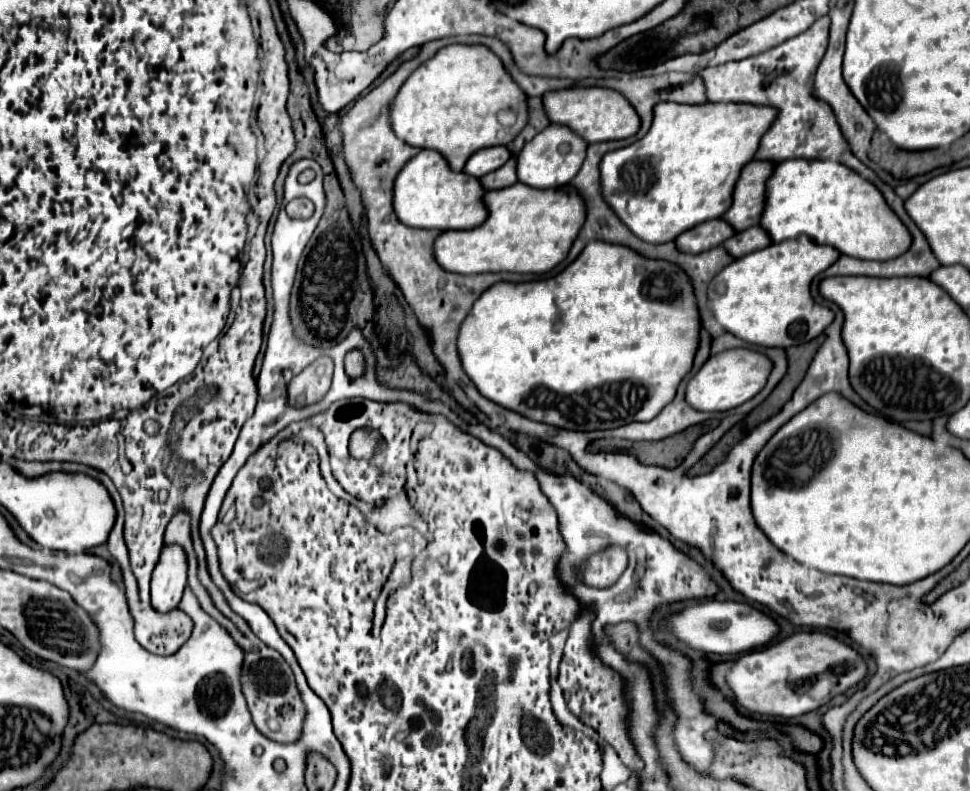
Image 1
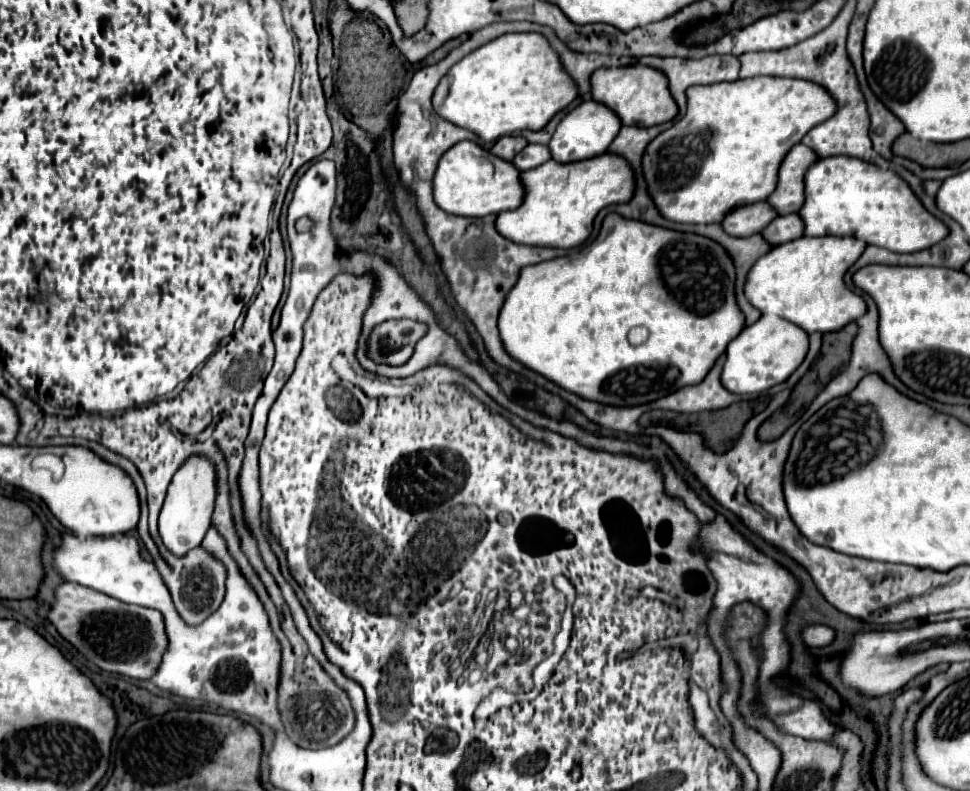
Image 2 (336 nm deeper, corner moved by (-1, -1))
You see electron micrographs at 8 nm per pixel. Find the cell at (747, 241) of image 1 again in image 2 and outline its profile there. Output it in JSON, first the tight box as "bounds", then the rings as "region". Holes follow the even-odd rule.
{"bounds":[760,213,804,247],"region":[[[792,213],[792,215],[776,217],[768,227],[764,227],[760,231],[760,235],[774,247],[774,245],[782,245],[792,239],[798,239],[802,235],[802,231],[804,231],[802,219],[796,213]]]}

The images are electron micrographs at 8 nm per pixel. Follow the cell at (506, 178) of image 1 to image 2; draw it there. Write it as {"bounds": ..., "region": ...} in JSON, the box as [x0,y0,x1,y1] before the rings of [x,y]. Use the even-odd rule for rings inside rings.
{"bounds":[512,145,550,171],"region":[[[528,145],[526,149],[522,149],[514,159],[512,159],[512,165],[518,169],[518,171],[528,171],[528,169],[534,169],[542,163],[546,163],[550,159],[550,151],[546,145]]]}

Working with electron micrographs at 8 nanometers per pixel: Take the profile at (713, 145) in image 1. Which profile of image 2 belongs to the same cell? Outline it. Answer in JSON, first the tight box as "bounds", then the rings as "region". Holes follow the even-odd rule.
{"bounds":[642,77,836,225],"region":[[[754,77],[754,79],[738,79],[734,83],[690,87],[686,91],[686,99],[688,99],[688,105],[686,105],[684,117],[678,119],[670,129],[662,131],[656,139],[652,139],[648,143],[648,149],[644,151],[644,157],[642,157],[642,175],[644,175],[646,187],[648,187],[648,195],[652,197],[652,201],[656,201],[656,209],[660,209],[660,215],[666,217],[668,221],[692,223],[692,225],[720,223],[728,211],[732,211],[732,209],[736,209],[740,205],[750,205],[750,203],[764,201],[776,187],[778,167],[780,167],[784,155],[790,151],[790,147],[800,143],[800,139],[808,133],[808,129],[812,129],[814,125],[826,121],[836,111],[836,103],[832,103],[832,97],[820,85],[808,83],[808,81],[802,81],[802,79],[784,79],[784,77]]]}

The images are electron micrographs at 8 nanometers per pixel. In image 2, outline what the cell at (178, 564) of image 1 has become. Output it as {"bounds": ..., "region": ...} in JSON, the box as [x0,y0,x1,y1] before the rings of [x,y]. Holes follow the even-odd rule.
{"bounds":[158,455,216,557],"region":[[[200,455],[190,457],[174,475],[158,519],[160,537],[172,555],[184,557],[194,547],[200,547],[210,527],[210,515],[214,509],[214,481],[216,481],[216,473],[212,463]]]}

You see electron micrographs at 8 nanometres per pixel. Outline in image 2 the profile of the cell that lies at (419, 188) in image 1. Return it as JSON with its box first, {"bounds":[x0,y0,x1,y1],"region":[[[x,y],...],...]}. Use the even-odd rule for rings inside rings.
{"bounds":[432,141,524,217],"region":[[[460,141],[440,157],[432,179],[432,193],[434,203],[448,215],[486,217],[516,209],[522,201],[524,189],[520,185],[520,171],[508,161],[490,155],[474,141]]]}

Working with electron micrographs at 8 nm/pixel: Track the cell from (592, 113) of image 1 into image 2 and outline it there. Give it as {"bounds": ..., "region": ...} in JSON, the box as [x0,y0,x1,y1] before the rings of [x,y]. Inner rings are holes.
{"bounds":[590,65,678,127],"region":[[[632,65],[618,69],[598,69],[590,77],[590,87],[592,87],[592,99],[612,109],[622,121],[622,125],[652,127],[674,119],[678,113],[678,107],[668,91],[668,79],[652,67]]]}

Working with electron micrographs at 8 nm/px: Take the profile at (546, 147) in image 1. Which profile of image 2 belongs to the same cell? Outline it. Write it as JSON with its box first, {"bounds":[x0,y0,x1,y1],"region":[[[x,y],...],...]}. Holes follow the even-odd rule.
{"bounds":[548,101,622,163],"region":[[[596,101],[580,103],[558,123],[558,127],[548,143],[550,155],[558,163],[574,163],[574,161],[584,161],[590,157],[598,157],[598,155],[606,153],[608,145],[612,143],[612,139],[616,137],[620,127],[622,127],[620,119],[608,107],[604,107]]]}

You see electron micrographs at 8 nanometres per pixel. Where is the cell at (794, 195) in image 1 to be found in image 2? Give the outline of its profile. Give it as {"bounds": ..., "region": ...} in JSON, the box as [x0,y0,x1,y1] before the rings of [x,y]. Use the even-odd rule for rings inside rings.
{"bounds":[798,157,948,253],"region":[[[826,157],[818,159],[810,165],[804,177],[804,205],[798,211],[800,219],[804,221],[804,235],[818,237],[818,235],[838,235],[838,237],[856,237],[866,241],[868,245],[876,245],[894,253],[912,253],[926,247],[936,245],[948,235],[948,229],[942,221],[932,217],[916,195],[910,191],[906,181],[902,181],[896,173],[888,169],[880,169],[872,163],[864,163],[852,157]]]}

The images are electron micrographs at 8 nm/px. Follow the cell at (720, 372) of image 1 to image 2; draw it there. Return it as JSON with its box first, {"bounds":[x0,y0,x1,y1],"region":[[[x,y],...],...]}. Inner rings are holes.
{"bounds":[720,315,808,395],"region":[[[762,315],[754,325],[742,329],[742,333],[730,341],[720,381],[728,391],[736,395],[770,389],[786,381],[796,371],[796,367],[804,361],[806,351],[808,335],[800,327],[792,325],[790,321],[782,321],[776,315]]]}

